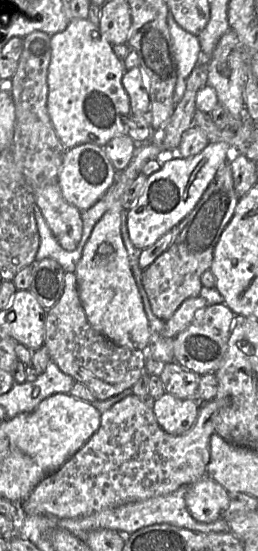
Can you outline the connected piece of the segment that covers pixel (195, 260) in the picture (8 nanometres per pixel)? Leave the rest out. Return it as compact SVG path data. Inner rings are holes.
M227 162L218 169L195 208L169 231L173 235L170 247L142 272L141 281L156 317L167 321L185 300L200 296L201 276L210 269L215 246L232 219L239 200Z

